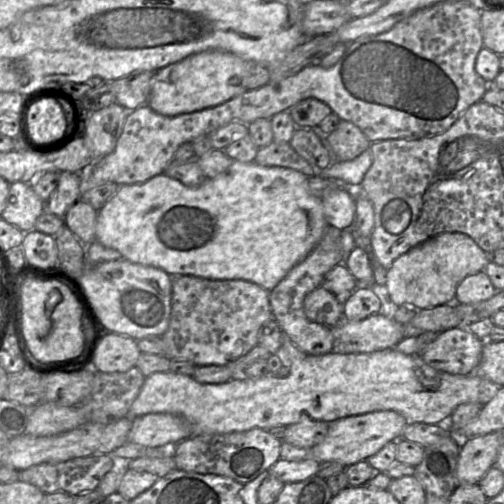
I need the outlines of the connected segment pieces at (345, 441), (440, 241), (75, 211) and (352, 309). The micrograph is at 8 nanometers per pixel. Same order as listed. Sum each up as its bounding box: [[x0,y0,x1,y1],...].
[[280,410,408,467],[384,232,489,310],[64,200,98,244],[343,286,381,321]]

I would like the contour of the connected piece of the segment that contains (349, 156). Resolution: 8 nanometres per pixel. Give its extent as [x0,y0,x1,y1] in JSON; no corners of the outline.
[326,119,371,161]

